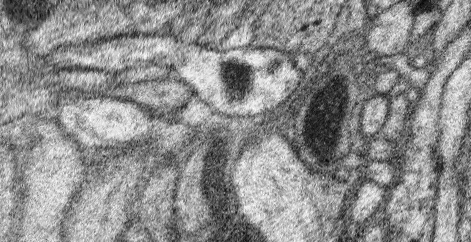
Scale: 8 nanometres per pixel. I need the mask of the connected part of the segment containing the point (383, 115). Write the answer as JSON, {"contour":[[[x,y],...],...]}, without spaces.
{"contour":[[[374,95],[365,102],[362,110],[361,133],[369,142],[369,137],[376,137],[389,122],[391,101],[388,95]]]}

